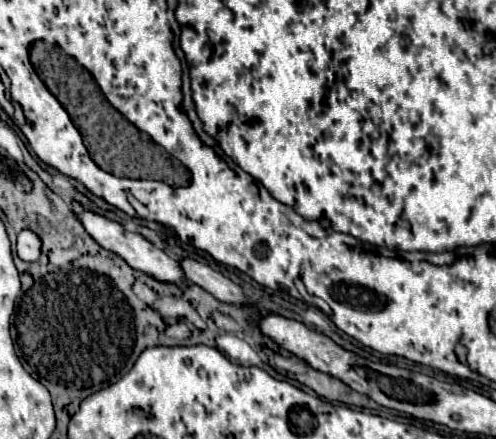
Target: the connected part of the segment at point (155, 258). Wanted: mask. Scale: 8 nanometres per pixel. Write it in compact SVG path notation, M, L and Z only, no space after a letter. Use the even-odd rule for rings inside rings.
M72 202L72 210L74 210L76 216L80 218L80 222L84 224L86 232L88 232L102 248L106 248L106 250L118 254L120 258L124 258L134 270L140 270L140 272L144 272L144 274L156 278L158 282L170 282L170 284L174 284L174 286L178 286L178 288L182 288L182 290L190 286L190 282L184 278L184 274L180 274L180 262L176 262L176 258L168 256L164 250L160 250L160 248L156 248L154 244L150 244L150 242L148 242L146 238L142 238L140 234L130 234L130 232L126 232L118 222L112 222L112 220L108 220L108 218L104 218L104 216L92 214L92 212L84 210L84 208L82 208L80 204L76 204L76 202Z

